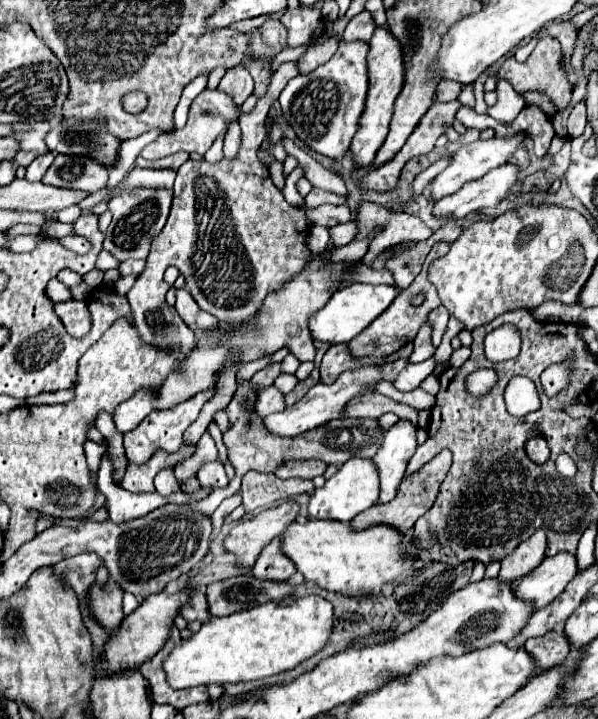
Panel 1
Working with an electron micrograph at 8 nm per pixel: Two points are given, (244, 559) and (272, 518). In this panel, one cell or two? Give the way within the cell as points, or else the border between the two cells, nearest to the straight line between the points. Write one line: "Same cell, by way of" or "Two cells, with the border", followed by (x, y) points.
Same cell, by way of (259, 537)

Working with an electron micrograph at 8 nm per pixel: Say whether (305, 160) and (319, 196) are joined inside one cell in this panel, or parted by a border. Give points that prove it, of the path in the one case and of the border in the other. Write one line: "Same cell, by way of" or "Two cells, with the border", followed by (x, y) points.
Two cells, with the border (313, 188), (318, 187), (324, 190), (332, 191), (337, 195), (346, 197)

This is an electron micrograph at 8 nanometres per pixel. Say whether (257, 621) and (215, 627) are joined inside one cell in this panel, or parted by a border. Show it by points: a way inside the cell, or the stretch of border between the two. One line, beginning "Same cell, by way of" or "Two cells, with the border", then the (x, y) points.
Same cell, by way of (236, 636)

